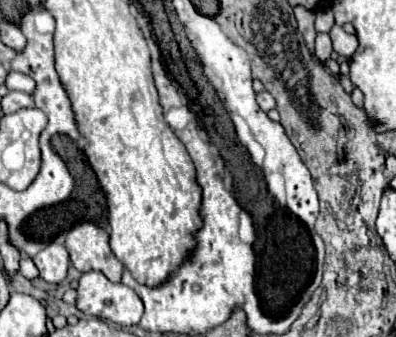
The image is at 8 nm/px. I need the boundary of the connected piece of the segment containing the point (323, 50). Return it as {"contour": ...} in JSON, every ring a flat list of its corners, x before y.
{"contour":[[318,33,315,39,315,55,322,61,333,74,340,73,339,63,332,60,330,55,333,51,332,42,328,33]]}

